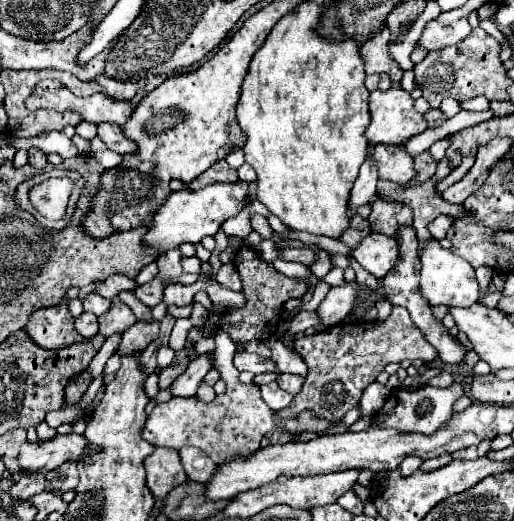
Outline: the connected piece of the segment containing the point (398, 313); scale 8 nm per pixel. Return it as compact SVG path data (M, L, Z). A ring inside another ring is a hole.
M394 306L390 318L386 318L382 324L342 322L340 328L296 338L294 348L308 364L308 376L300 394L296 394L286 408L276 412L276 418L282 420L296 418L302 410L310 410L318 418L338 422L350 408L360 402L364 388L376 380L386 364L402 362L404 358L432 362L438 356L402 306Z

